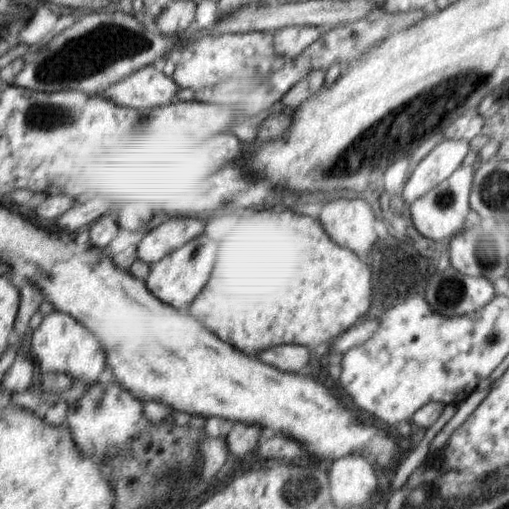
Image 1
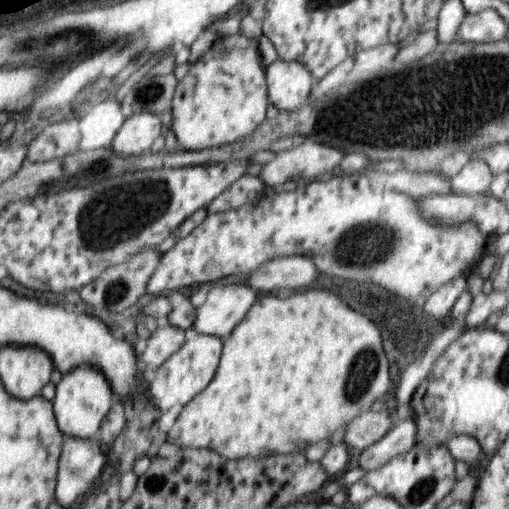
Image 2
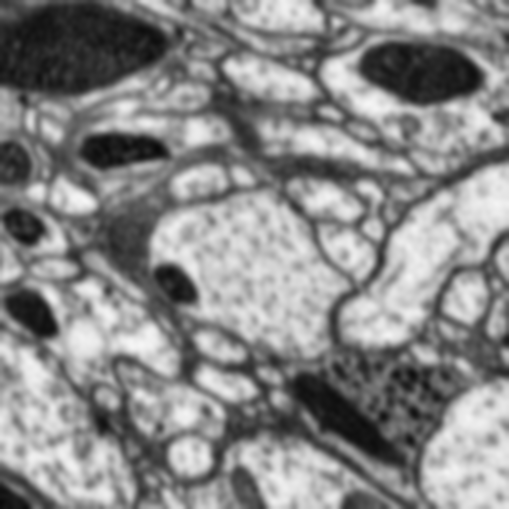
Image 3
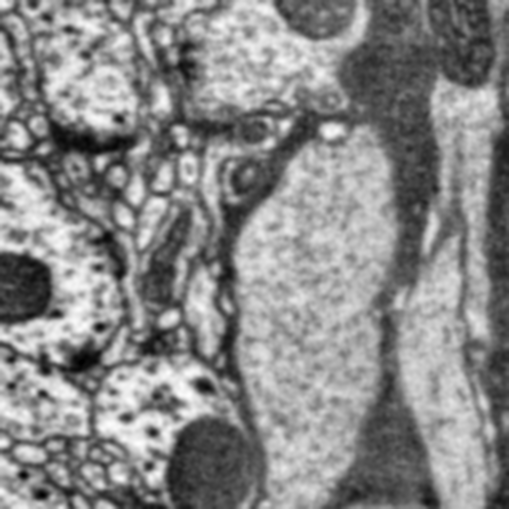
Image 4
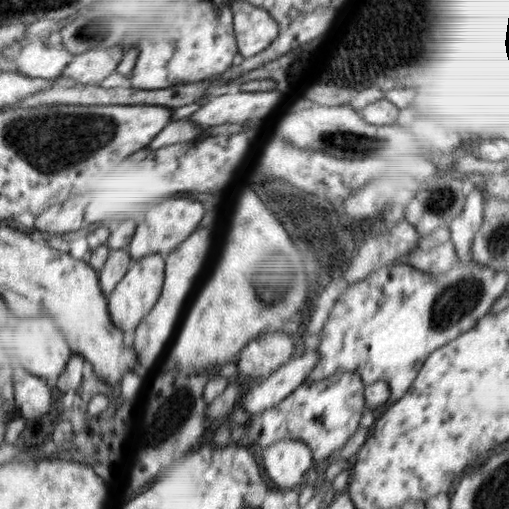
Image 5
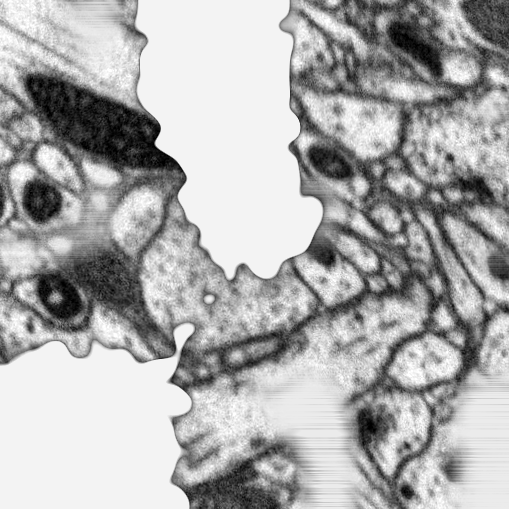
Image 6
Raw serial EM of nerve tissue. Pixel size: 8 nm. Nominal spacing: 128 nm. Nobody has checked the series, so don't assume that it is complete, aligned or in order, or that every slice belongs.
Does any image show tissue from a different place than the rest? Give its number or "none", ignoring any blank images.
4

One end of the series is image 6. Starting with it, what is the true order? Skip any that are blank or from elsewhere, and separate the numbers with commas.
6, 1, 3, 5, 2

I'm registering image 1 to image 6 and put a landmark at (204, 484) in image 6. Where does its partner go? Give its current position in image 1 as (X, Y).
(319, 464)

